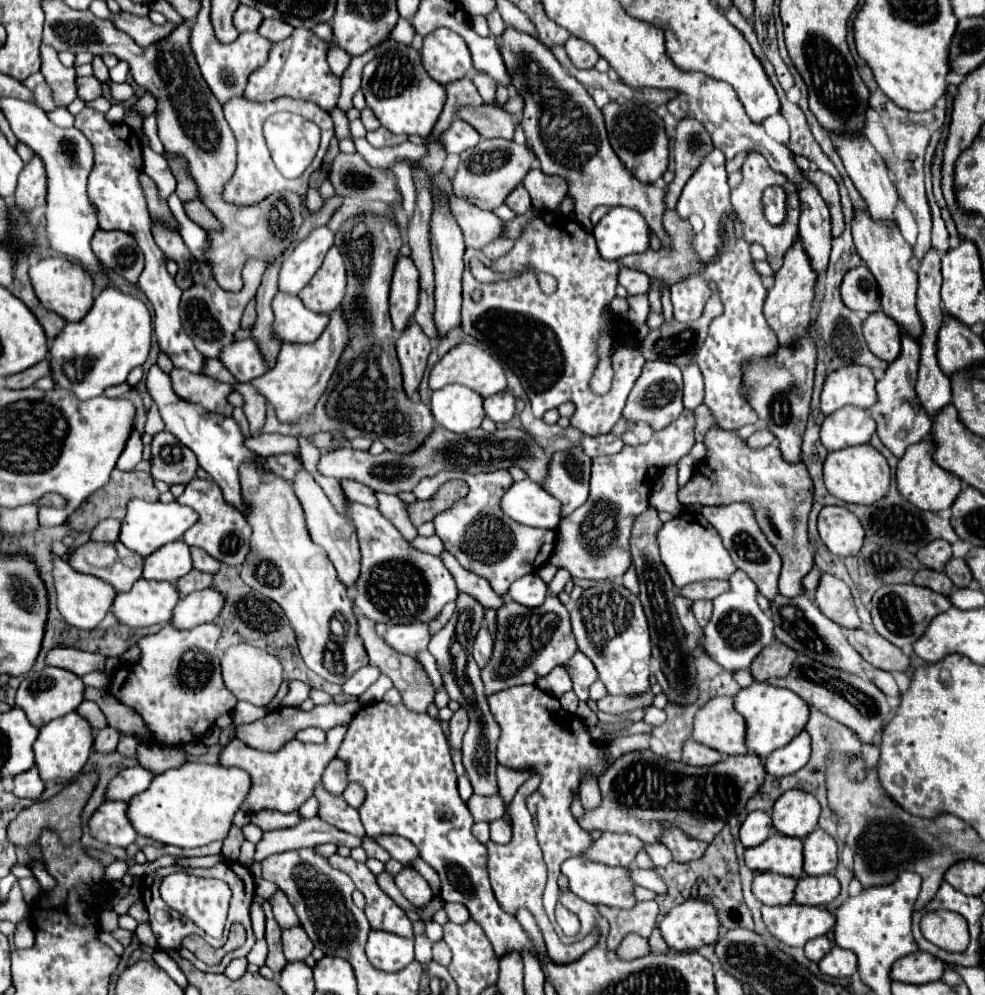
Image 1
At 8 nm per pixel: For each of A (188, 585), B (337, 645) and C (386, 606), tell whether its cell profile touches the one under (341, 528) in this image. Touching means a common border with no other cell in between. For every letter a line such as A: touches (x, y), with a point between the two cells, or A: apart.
A: apart
B: touches (314, 542)
C: touches (358, 547)

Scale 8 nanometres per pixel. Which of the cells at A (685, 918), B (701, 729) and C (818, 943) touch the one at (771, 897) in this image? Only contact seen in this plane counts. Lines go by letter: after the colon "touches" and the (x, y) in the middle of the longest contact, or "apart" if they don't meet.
A: apart
B: apart
C: apart

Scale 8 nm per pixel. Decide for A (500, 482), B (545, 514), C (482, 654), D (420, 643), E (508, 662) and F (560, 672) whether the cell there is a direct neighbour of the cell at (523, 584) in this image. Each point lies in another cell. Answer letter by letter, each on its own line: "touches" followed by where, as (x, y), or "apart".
A: touches (517, 579)
B: apart
C: apart
D: apart
E: touches (525, 605)
F: apart

